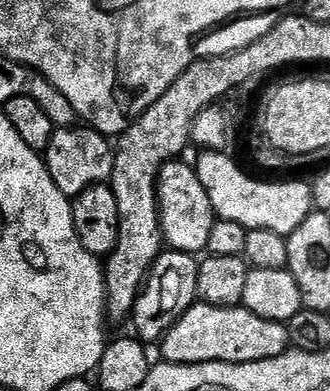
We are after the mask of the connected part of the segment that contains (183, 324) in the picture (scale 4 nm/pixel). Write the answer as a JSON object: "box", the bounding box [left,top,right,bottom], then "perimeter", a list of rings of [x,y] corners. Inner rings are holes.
{"box":[160,302,290,364],"perimeter":[[[201,302],[193,304],[160,342],[161,359],[168,364],[247,364],[280,358],[290,347],[290,330],[283,321],[260,318],[260,314],[252,314],[245,306],[214,308]]]}

